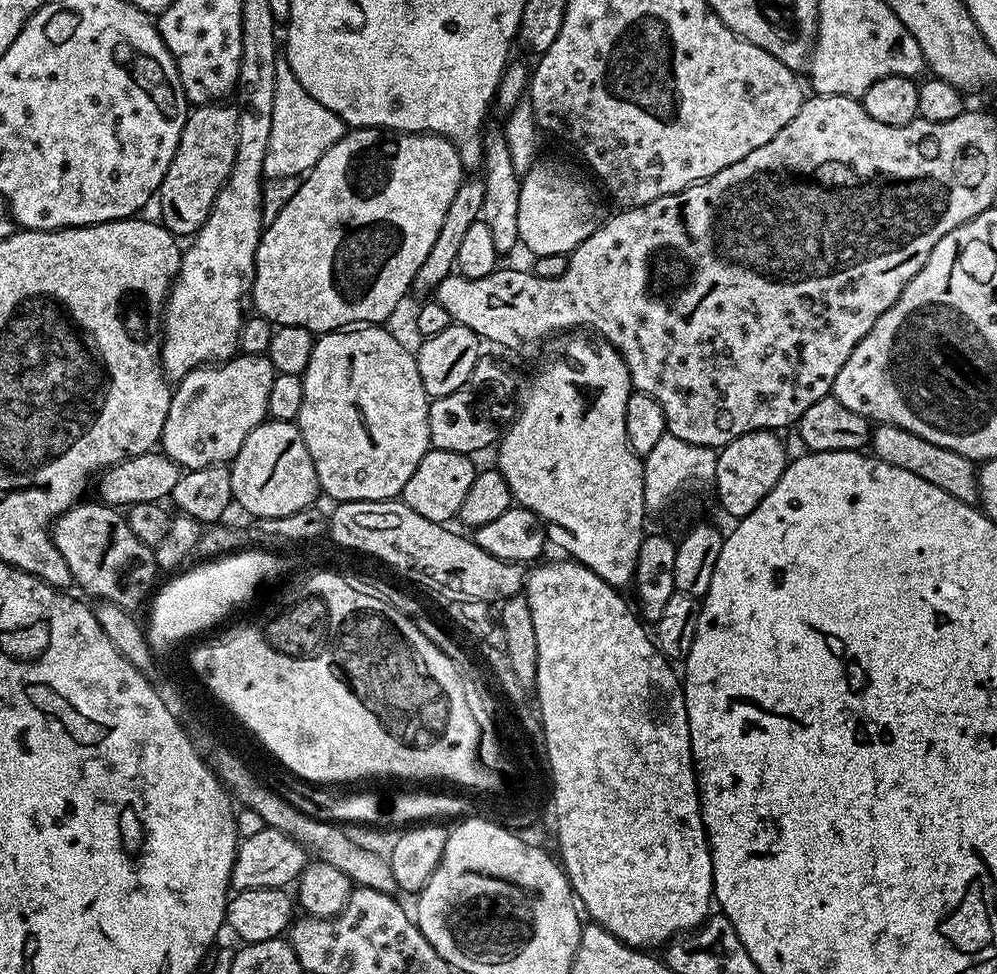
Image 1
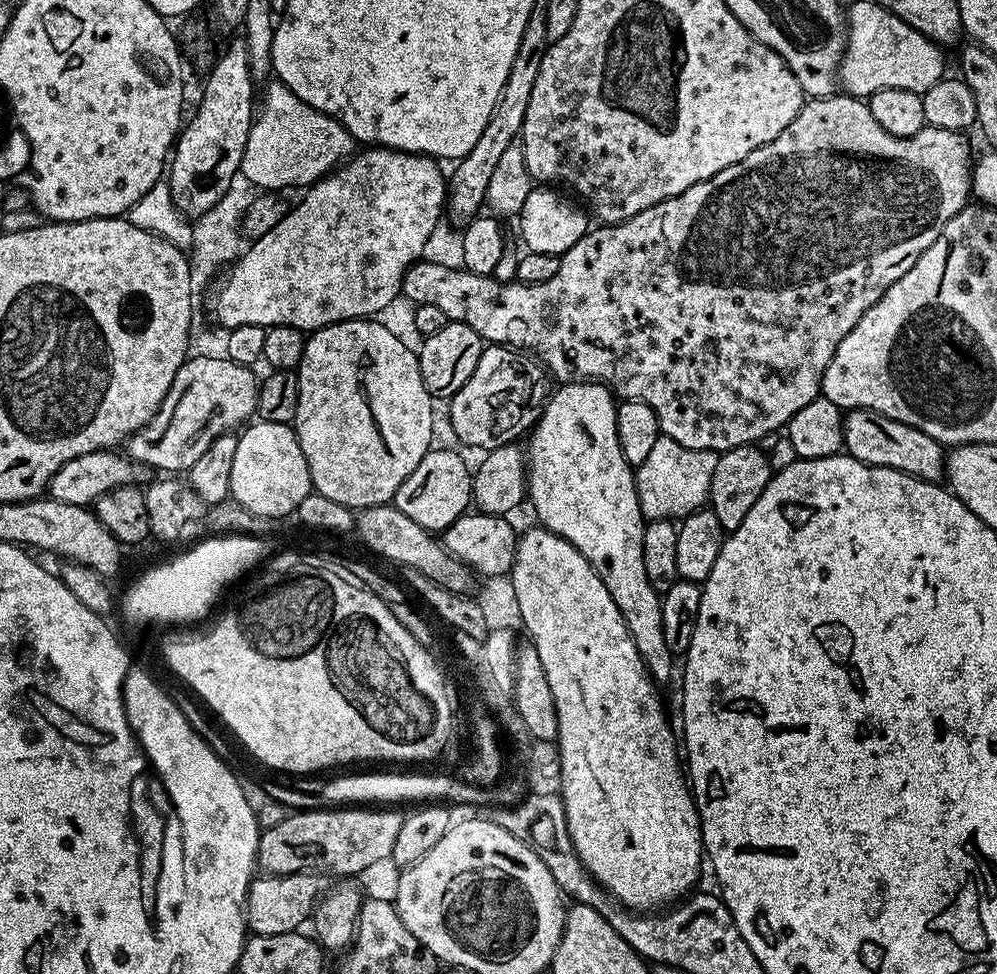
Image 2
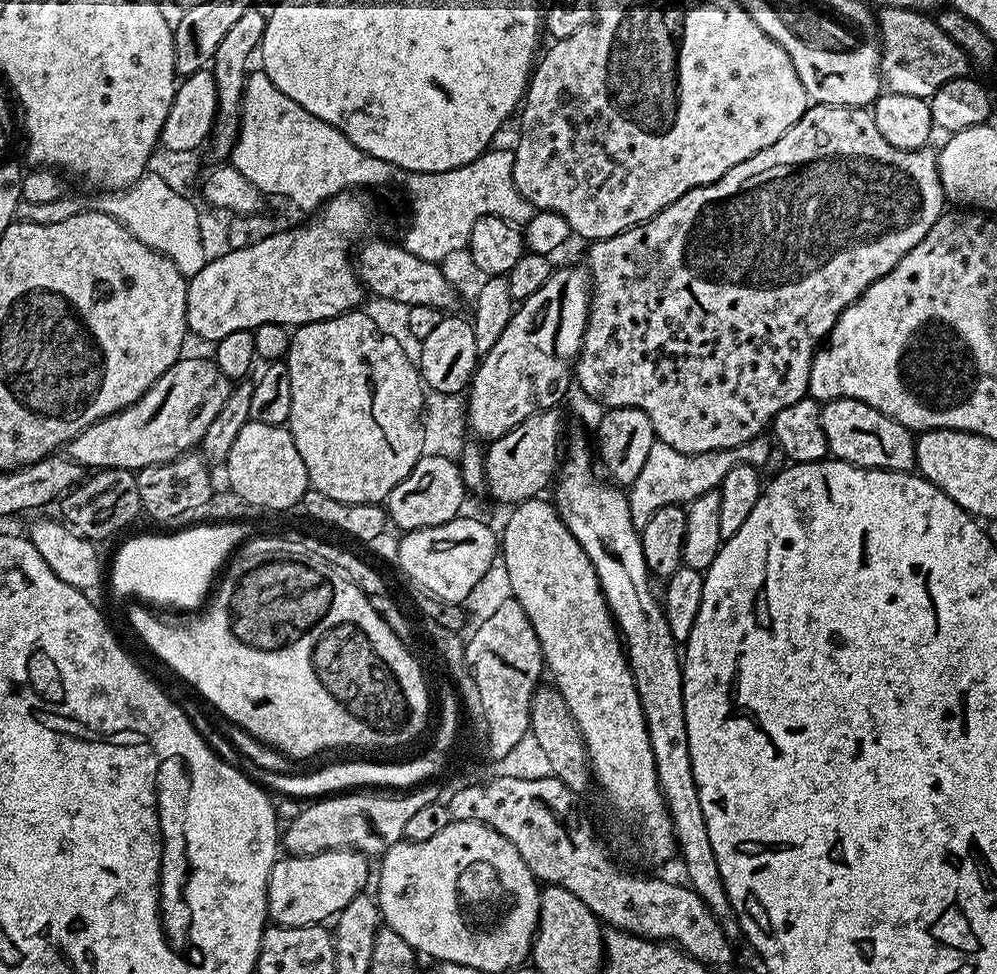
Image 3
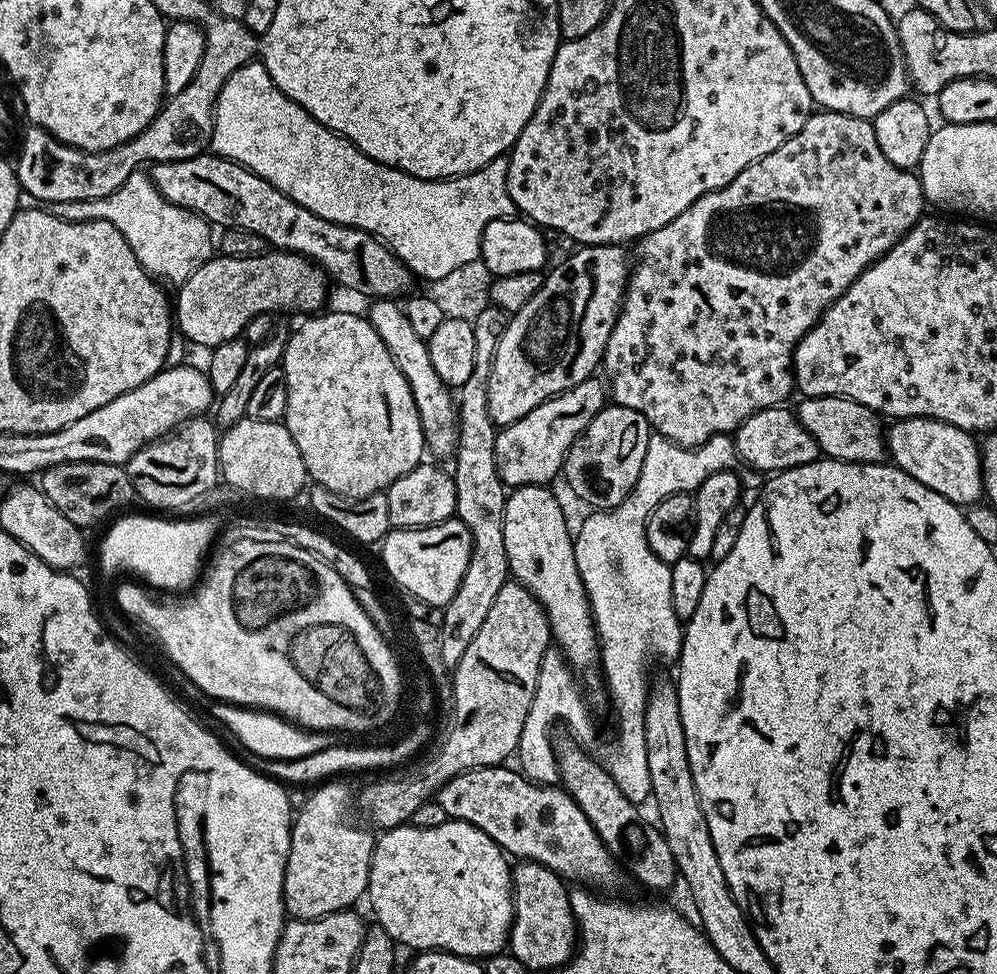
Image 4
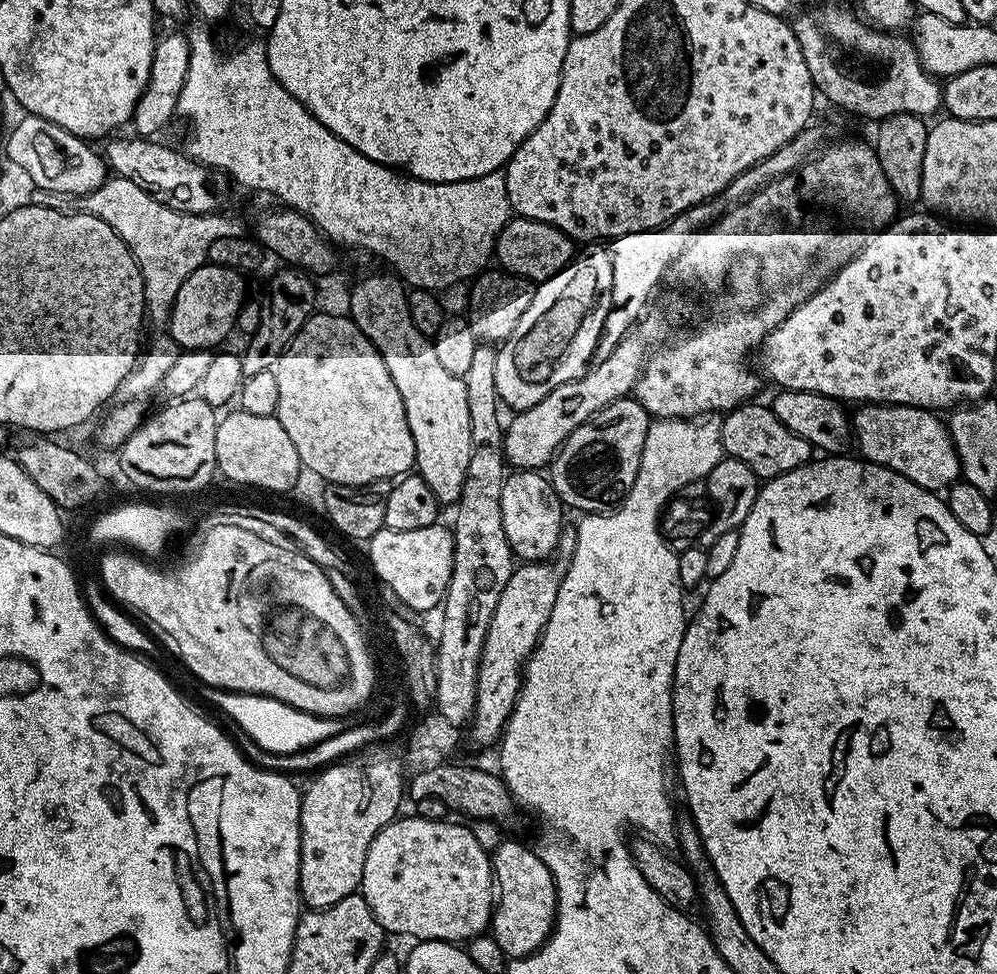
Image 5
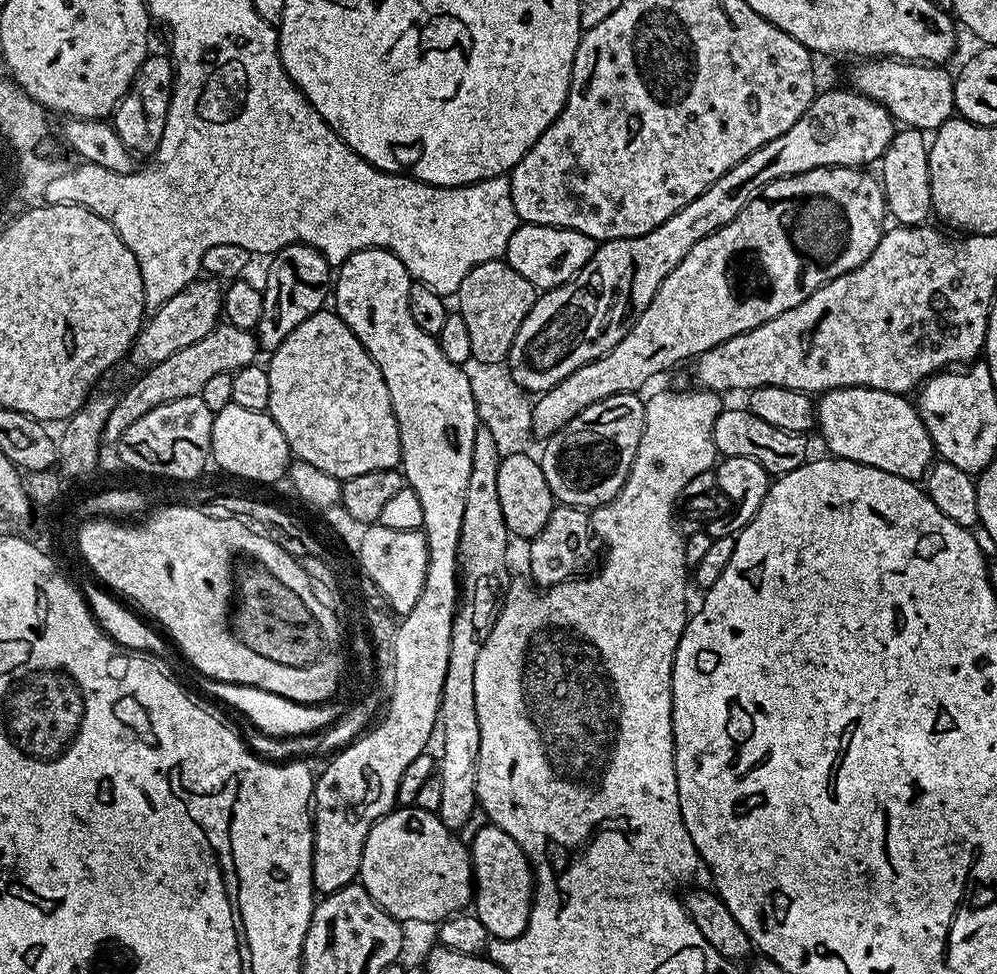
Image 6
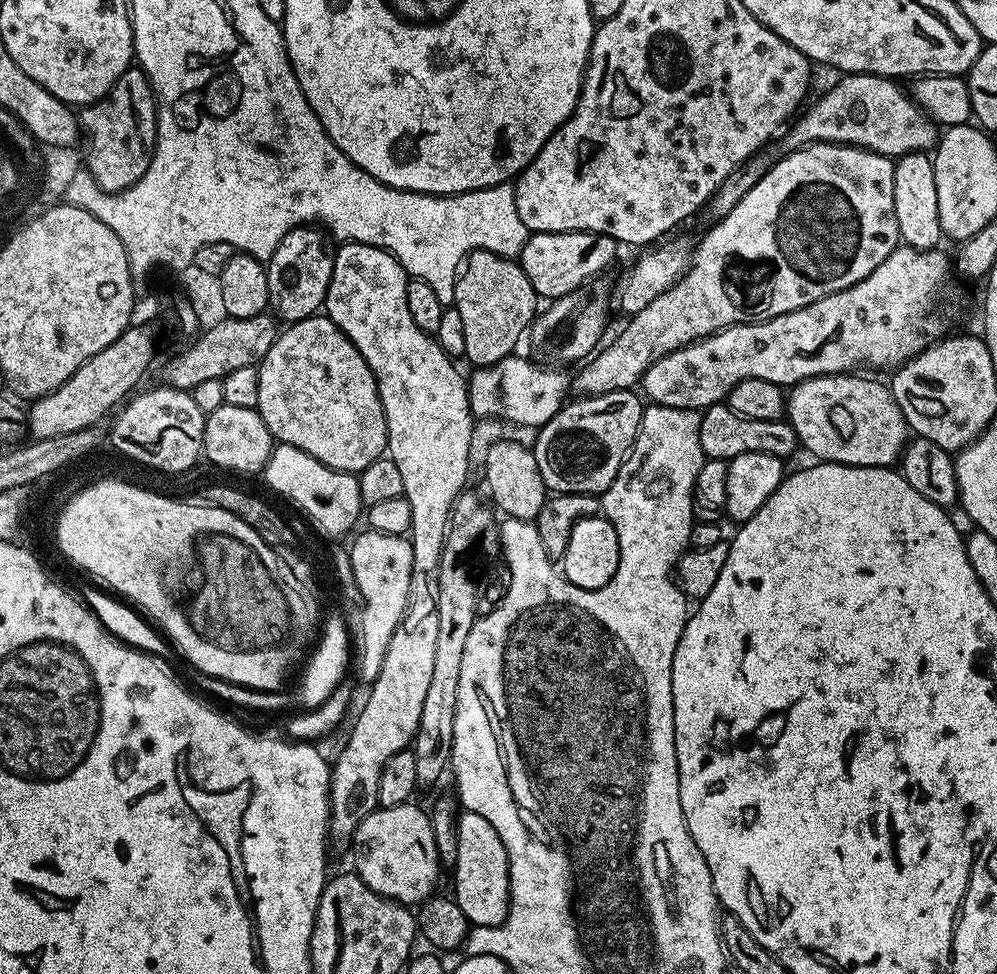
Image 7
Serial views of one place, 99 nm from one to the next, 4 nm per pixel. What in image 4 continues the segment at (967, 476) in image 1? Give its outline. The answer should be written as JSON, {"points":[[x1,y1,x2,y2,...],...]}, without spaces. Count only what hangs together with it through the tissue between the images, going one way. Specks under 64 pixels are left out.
{"points":[[810,396,799,401,800,405,795,405,794,411,796,417,800,419,802,422,802,426,804,429,810,433,810,435,814,438,814,442,818,442,818,446,820,447,821,453,825,457,831,458,833,460,845,460,846,462,850,462,851,464,879,464,881,461,885,459,886,456,886,428,885,425,880,425,882,423,881,417,873,410,873,408,867,408,865,404,862,402,854,402,850,398,846,398,845,396]]}

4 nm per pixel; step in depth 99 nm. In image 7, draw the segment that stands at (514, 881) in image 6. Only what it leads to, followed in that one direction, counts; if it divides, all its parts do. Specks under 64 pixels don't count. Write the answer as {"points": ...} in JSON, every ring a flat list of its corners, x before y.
{"points":[[461,811,456,822,456,892,454,899,469,925,494,926,501,924,508,913,508,855,498,838,498,830,482,818,482,814]]}

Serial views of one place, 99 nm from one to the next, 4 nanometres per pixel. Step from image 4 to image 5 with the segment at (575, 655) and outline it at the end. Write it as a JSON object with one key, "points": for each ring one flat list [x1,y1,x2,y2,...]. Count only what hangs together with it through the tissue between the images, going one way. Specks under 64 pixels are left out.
{"points":[[513,471,502,486,502,526,506,530,506,542,510,542,513,557,524,562,547,561,555,553,560,532,566,527,564,512,565,505,561,504,551,479,543,471]]}

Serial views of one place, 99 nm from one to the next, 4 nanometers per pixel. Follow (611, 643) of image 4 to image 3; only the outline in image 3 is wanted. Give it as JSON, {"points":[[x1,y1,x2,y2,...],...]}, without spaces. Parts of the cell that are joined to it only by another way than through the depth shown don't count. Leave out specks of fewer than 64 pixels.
{"points":[[764,434,756,436,751,442,743,444,735,451,714,450,693,456,674,450,674,446,653,442,650,446,650,454,646,454,646,466,642,466,638,478,634,478,634,482,626,492,633,522,636,523,637,529,642,529,662,506,667,504,687,506,694,498,707,492,717,491,722,478,730,474,730,470,738,461,741,464,749,464,751,468,757,470,767,469,770,450,773,447,773,441]]}

